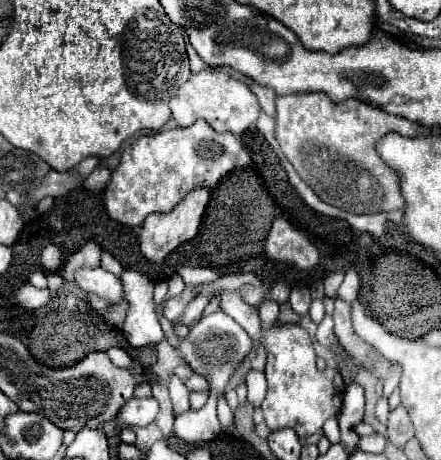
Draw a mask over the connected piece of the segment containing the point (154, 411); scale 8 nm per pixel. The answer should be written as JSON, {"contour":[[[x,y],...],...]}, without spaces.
{"contour":[[[131,398],[119,412],[119,420],[129,426],[149,426],[159,414],[159,402],[155,398]]]}

